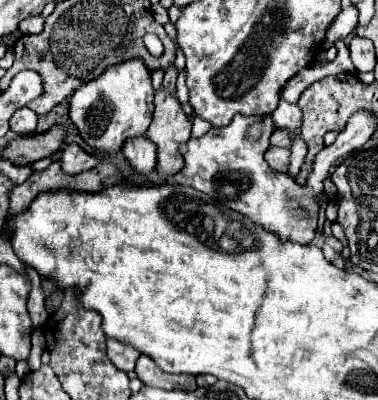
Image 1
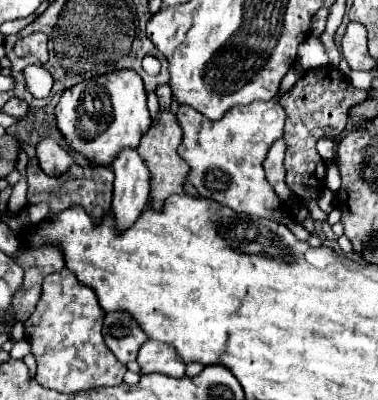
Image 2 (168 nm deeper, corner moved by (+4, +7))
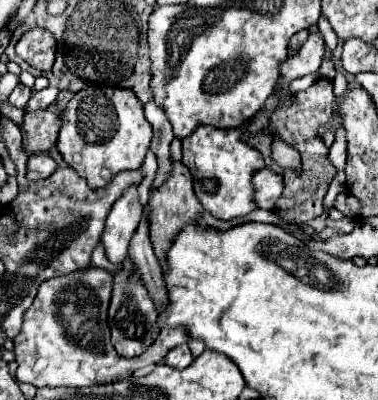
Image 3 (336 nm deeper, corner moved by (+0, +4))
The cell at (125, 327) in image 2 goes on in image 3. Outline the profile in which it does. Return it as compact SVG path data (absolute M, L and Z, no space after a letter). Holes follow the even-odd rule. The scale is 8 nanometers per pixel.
M125 268L125 272L117 272L113 282L115 284L113 284L113 296L111 296L111 306L109 306L111 342L119 356L133 358L133 356L143 354L143 350L151 346L155 338L159 336L161 328L157 328L157 312L141 280L129 280L129 268Z

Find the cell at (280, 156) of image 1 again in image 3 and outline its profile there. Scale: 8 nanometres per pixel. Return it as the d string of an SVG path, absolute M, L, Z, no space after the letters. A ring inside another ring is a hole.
M263 168L253 176L253 200L259 208L273 210L281 192L283 192L283 178L279 174Z

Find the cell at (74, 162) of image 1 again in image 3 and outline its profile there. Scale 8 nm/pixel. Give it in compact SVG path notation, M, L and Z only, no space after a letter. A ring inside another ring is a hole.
M31 154L27 162L27 178L29 180L41 180L49 178L55 172L57 164L49 154Z

